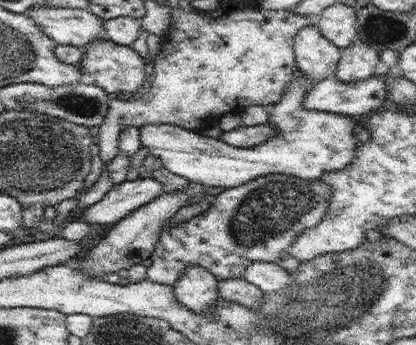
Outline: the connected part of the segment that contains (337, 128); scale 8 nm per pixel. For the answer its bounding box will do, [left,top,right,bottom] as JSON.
[139,69,360,189]

